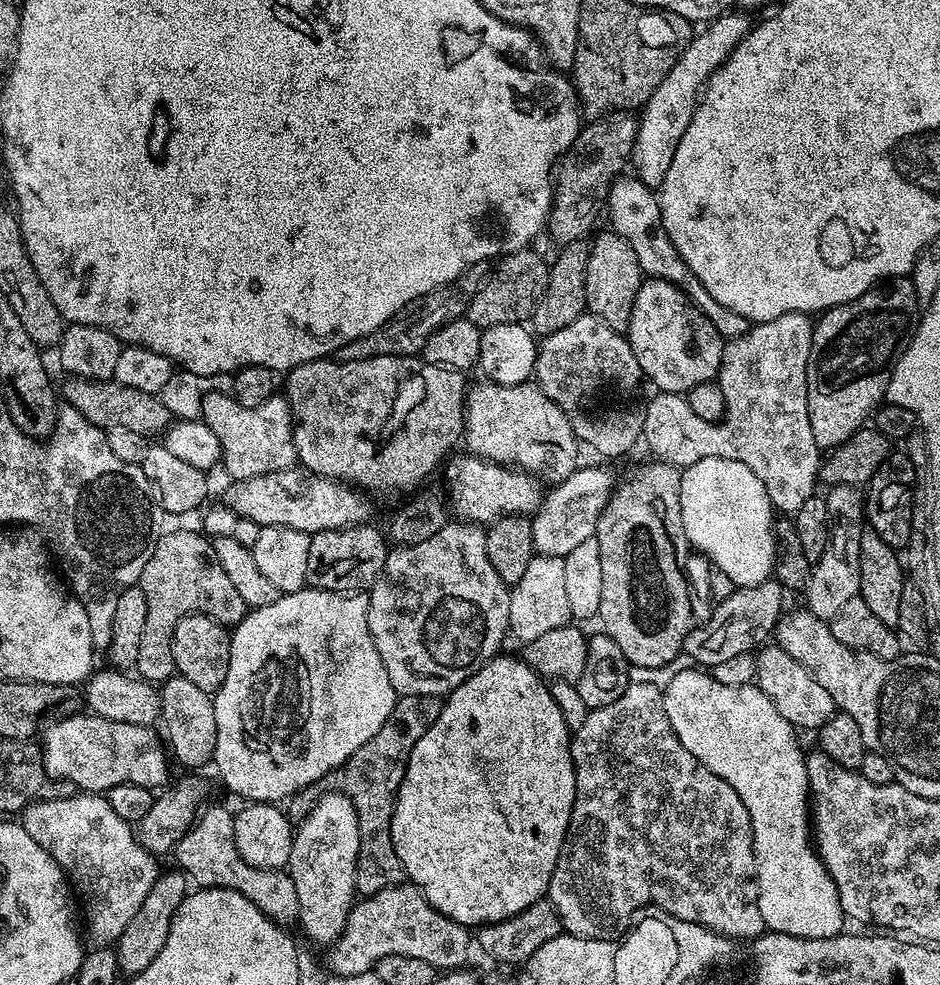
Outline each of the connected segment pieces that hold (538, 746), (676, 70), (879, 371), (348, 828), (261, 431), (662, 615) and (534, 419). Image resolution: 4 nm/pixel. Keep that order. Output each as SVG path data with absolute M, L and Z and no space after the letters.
M504 655L493 656L486 666L482 666L482 670L466 678L462 686L447 693L434 726L430 726L430 730L426 730L426 734L418 738L418 746L414 746L410 754L406 774L396 792L396 805L392 815L394 850L402 862L405 877L416 885L431 908L465 926L497 924L499 920L510 918L526 910L526 906L545 899L554 866L564 845L576 797L576 771L572 761L570 730L566 726L566 718L562 718L562 710L558 710L558 702L554 702L551 687L523 659L516 657L515 660L512 656Z
M736 10L716 17L705 23L704 28L693 35L686 50L670 66L670 74L662 78L658 90L650 94L650 98L638 116L636 125L636 141L632 147L631 167L634 175L653 190L659 190L666 178L666 170L670 170L670 162L674 162L674 150L678 150L678 142L682 142L682 134L686 134L686 126L690 126L690 118L702 95L702 89L708 80L719 70L721 64L728 59L737 44L748 35L750 23L744 16L739 16Z
M898 276L883 286L871 288L849 304L828 309L815 321L808 359L808 413L810 430L814 430L814 442L820 449L831 450L846 443L859 428L869 423L870 417L885 399L894 366L912 341L921 315L916 287L908 276Z
M329 790L312 809L304 816L304 821L295 825L292 833L290 856L286 865L288 877L294 882L294 890L298 890L298 924L312 940L320 942L339 941L352 906L358 899L356 890L356 859L360 853L360 831L358 830L358 814L354 810L352 800L343 792Z
M210 393L203 402L202 421L221 442L222 467L232 480L280 472L297 463L292 437L292 410L283 395L271 396L262 406L242 406L231 394Z
M651 462L644 464L629 480L624 480L615 485L614 491L609 495L604 509L602 510L598 522L596 523L596 541L598 551L602 558L602 602L598 613L598 621L602 627L603 635L614 638L618 642L618 650L628 660L629 665L634 667L660 667L666 666L668 662L680 652L684 651L684 639L694 627L692 620L692 596L688 593L688 580L684 577L684 572L680 569L680 560L676 557L676 544L672 541L672 531L677 531L682 522L682 510L680 509L680 474L681 469L675 468L672 464L663 462Z
M483 382L466 396L466 444L473 457L503 466L515 466L537 481L545 480L548 486L561 484L570 474L574 474L580 460L581 441L577 429L568 421L569 413L552 401L535 382L525 382L506 386Z

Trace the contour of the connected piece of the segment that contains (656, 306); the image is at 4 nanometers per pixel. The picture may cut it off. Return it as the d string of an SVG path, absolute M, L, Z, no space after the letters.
M645 279L634 298L627 340L643 372L643 379L660 392L687 394L698 382L716 380L724 353L725 337L698 305L675 284Z

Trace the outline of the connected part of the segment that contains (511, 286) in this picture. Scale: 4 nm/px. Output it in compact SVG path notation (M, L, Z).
M526 247L520 252L510 252L499 261L500 264L492 272L492 277L477 290L468 304L466 318L481 330L502 326L503 324L519 324L527 321L536 304L543 298L548 288L549 261L543 260L538 253Z

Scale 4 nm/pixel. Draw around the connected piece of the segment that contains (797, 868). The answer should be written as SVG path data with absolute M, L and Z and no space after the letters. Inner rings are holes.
M696 668L682 670L680 674L671 679L670 684L662 691L664 705L666 706L666 718L670 718L670 726L674 730L674 734L678 734L678 742L682 742L682 746L686 746L686 750L690 750L690 754L694 754L694 758L698 758L698 762L702 766L706 766L706 770L718 774L718 778L722 778L730 786L734 786L738 798L742 798L742 806L746 806L746 814L750 814L752 845L754 846L754 858L756 859L756 889L758 890L756 901L762 910L765 929L773 932L785 932L791 936L801 936L802 938L830 938L831 936L841 935L845 931L846 917L840 905L836 884L828 872L828 867L821 860L819 851L814 847L814 836L810 831L808 761L805 749L800 749L800 744L796 741L797 729L793 728L790 722L786 722L786 718L782 718L782 714L778 714L778 710L774 710L774 702L770 702L770 698L766 698L766 694L761 692L759 688L752 684L722 686L722 682L718 682L704 670L697 670Z

